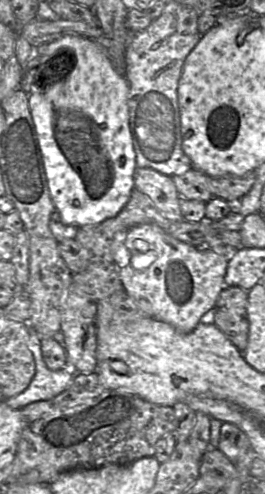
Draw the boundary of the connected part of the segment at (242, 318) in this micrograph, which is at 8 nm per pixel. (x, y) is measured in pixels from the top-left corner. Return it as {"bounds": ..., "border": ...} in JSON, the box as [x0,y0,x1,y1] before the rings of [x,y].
{"bounds":[213,286,249,352],"border":[[[227,286],[213,308],[213,322],[242,352],[249,340],[248,291],[239,286]]]}

